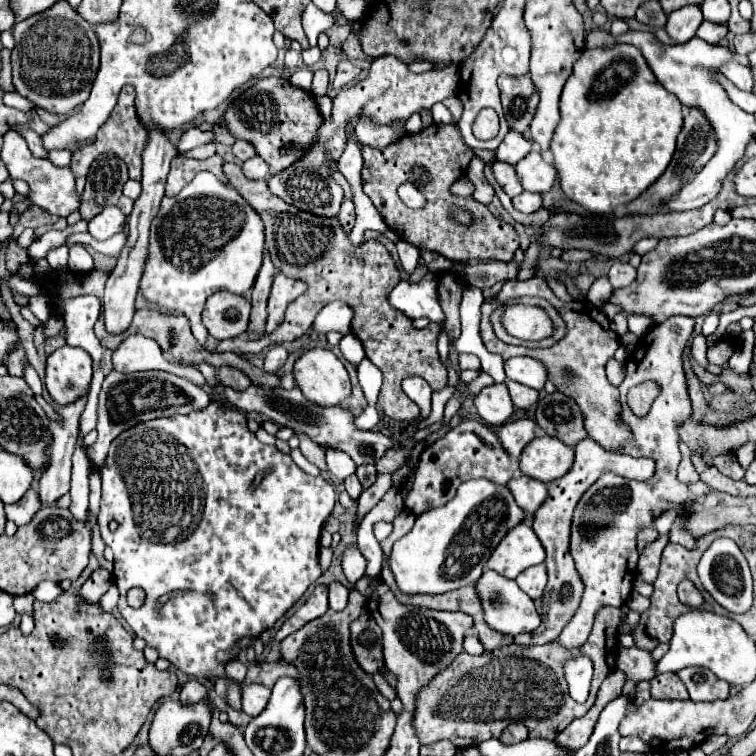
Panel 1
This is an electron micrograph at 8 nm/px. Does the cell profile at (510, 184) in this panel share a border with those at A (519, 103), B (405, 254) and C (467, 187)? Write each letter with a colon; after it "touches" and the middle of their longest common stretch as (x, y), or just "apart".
A: apart
B: apart
C: apart

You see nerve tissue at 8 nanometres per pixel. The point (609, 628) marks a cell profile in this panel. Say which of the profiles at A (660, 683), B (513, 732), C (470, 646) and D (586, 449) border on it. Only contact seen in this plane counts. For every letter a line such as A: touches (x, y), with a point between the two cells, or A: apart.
A: apart
B: touches (513, 723)
C: touches (474, 654)
D: touches (532, 645)

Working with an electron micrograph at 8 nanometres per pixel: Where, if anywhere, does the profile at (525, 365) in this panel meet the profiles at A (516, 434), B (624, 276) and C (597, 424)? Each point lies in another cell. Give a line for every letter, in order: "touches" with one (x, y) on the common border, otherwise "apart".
A: apart
B: apart
C: touches (534, 359)

